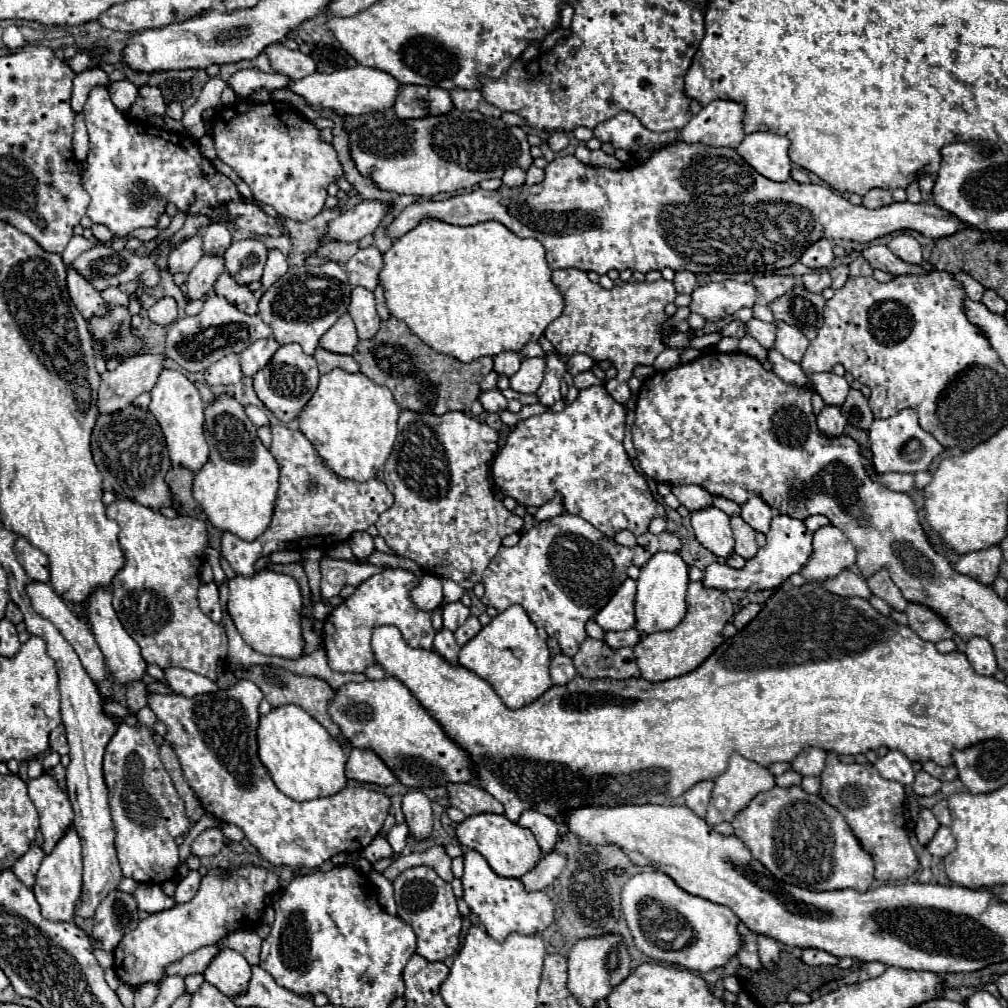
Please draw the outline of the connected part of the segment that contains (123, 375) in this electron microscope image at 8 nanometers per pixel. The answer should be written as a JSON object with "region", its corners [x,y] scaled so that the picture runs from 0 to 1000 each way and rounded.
{"region":[[[133,353],[115,367],[103,369],[97,385],[97,409],[119,409],[127,405],[139,391],[151,387],[159,367],[147,367],[147,353]]]}

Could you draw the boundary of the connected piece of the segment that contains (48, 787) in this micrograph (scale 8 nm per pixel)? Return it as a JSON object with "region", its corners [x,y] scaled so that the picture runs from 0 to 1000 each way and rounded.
{"region":[[[42,768],[36,774],[28,774],[28,788],[40,808],[40,823],[44,827],[42,841],[46,847],[50,847],[54,837],[62,833],[73,815],[71,798],[67,788],[48,768]]]}

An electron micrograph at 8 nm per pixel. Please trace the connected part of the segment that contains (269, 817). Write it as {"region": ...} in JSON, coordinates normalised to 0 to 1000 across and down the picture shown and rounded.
{"region":[[[238,675],[234,681],[226,685],[214,685],[210,688],[202,690],[161,690],[161,688],[149,688],[147,687],[147,700],[153,704],[159,716],[167,720],[167,728],[163,734],[167,734],[181,758],[181,766],[185,774],[188,776],[190,784],[198,792],[204,806],[214,810],[220,815],[230,815],[238,819],[258,845],[260,851],[264,851],[270,859],[290,859],[290,861],[315,861],[319,855],[327,853],[331,847],[337,845],[355,845],[361,841],[361,827],[363,827],[363,839],[375,829],[387,802],[385,790],[379,786],[367,786],[359,780],[353,782],[341,782],[331,790],[323,792],[312,792],[306,796],[294,796],[286,790],[282,790],[266,770],[264,762],[260,760],[256,752],[256,740],[254,740],[254,722],[256,722],[256,698],[260,694],[258,683],[248,675]]]}

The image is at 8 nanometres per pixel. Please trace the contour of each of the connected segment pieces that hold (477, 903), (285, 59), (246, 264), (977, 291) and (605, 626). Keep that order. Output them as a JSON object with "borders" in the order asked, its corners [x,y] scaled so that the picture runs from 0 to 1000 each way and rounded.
{"borders":[[[[464,843],[460,847],[460,895],[466,899],[466,903],[474,909],[474,913],[480,917],[482,925],[498,935],[504,927],[536,927],[540,925],[548,913],[550,913],[550,895],[542,889],[542,885],[522,885],[518,875],[514,871],[498,871],[494,869],[478,847],[472,843]]],[[[280,42],[268,44],[262,50],[262,54],[266,56],[268,65],[270,65],[272,71],[284,73],[290,79],[298,79],[298,77],[313,71],[313,63],[308,56],[300,54],[298,50],[286,50]]],[[[254,236],[230,240],[228,246],[222,250],[224,268],[230,272],[230,276],[236,282],[256,280],[260,276],[264,254],[266,254],[266,246]]],[[[956,270],[948,272],[948,276],[950,276],[950,280],[954,280],[954,284],[956,284],[956,288],[958,288],[958,292],[960,292],[962,298],[966,298],[966,300],[972,300],[974,298],[974,292],[976,292],[974,282],[970,282],[964,274],[960,274]]],[[[623,573],[615,585],[607,591],[607,595],[589,611],[591,619],[597,625],[625,625],[631,617],[629,613],[629,589],[631,589],[631,577]]]]}

